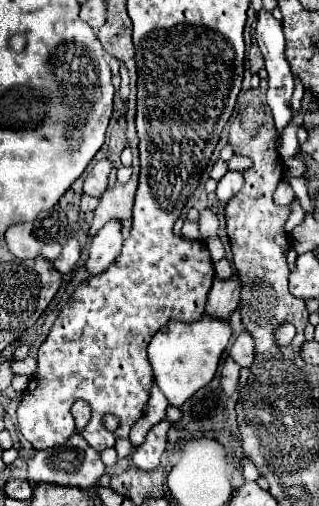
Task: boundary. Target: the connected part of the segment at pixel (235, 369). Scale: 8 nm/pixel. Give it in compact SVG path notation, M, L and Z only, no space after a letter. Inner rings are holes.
M226 357L224 367L222 367L222 375L220 375L220 383L222 383L222 391L226 395L234 395L238 389L238 377L240 377L240 367L234 363L232 357Z

